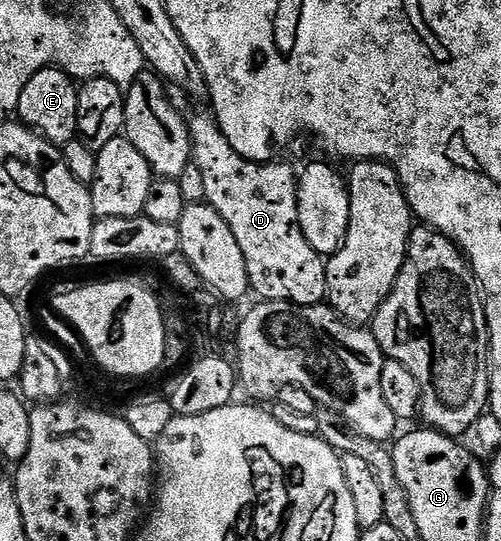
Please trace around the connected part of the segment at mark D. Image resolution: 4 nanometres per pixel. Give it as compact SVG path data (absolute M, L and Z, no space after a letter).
M213 114L198 115L189 120L192 146L192 161L204 173L204 193L206 202L224 221L228 221L228 229L232 229L232 237L236 237L236 245L240 245L240 253L244 253L244 265L248 269L250 291L258 294L257 298L272 303L295 303L296 305L319 305L326 298L326 264L323 256L305 240L297 220L296 171L283 161L273 163L257 163L248 161L228 145L228 137L222 135L218 121Z

